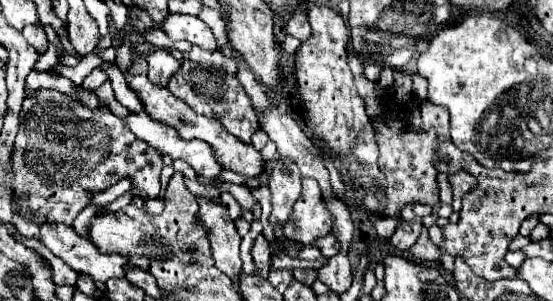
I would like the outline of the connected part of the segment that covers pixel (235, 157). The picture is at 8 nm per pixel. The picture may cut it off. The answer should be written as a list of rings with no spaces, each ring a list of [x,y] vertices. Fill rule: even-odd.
[[[141,58],[141,62],[143,62],[143,64],[131,64],[129,76],[127,76],[127,78],[129,78],[127,84],[129,84],[129,88],[135,90],[135,94],[139,96],[139,100],[143,102],[145,110],[149,112],[149,116],[151,116],[153,120],[159,120],[159,122],[163,122],[163,124],[175,126],[175,130],[179,132],[179,136],[181,136],[183,140],[193,140],[193,138],[197,138],[197,140],[207,142],[207,144],[213,148],[215,160],[217,160],[221,166],[225,166],[227,170],[233,170],[233,172],[243,174],[243,176],[247,176],[247,178],[255,178],[255,176],[259,176],[259,174],[265,170],[265,168],[263,168],[265,162],[263,162],[261,154],[259,154],[251,144],[243,144],[241,140],[233,138],[217,120],[213,122],[213,118],[205,118],[205,116],[195,114],[193,110],[189,110],[189,106],[185,106],[185,102],[181,102],[179,98],[173,98],[173,94],[169,94],[169,90],[165,90],[165,88],[161,88],[161,86],[153,86],[153,84],[149,82],[147,74],[145,74],[145,70],[147,70],[145,58]]]

